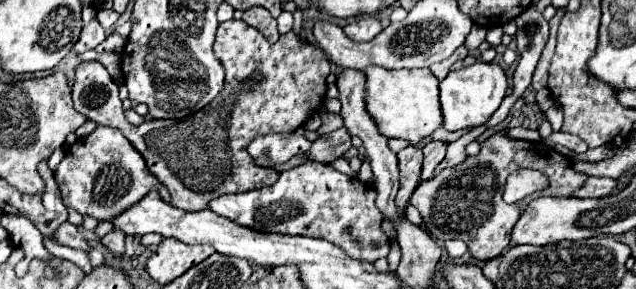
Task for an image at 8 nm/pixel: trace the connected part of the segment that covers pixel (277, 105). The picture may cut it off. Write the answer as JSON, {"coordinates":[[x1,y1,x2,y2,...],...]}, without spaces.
{"coordinates":[[236,19,224,21,218,25,216,39,214,39,214,55,224,65,224,71,226,71,224,89,216,95,212,103,208,103,208,107,200,109,198,113,186,119,150,119,144,125,136,125,136,127,130,125,122,113,118,85,108,75,106,67,98,61,80,63,76,67,74,85,72,85,74,107,98,125,120,129,124,137,136,147,136,151,142,153,148,169,158,177,162,185,168,187,172,205,192,213,196,209,208,209,208,201,220,195,246,193,278,181,280,171,272,167,256,165,246,149,252,139,264,133,292,133,292,129,300,129,312,115,316,115,324,103,326,77,330,73,330,61,326,53,320,47,304,41,294,31,280,35,276,43,268,43,268,39,258,29]]}

